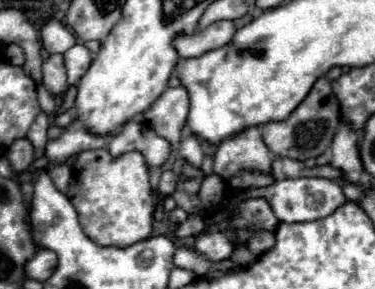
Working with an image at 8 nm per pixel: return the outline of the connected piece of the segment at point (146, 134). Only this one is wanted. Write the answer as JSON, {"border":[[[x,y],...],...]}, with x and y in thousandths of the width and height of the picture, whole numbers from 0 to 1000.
{"border":[[[349,415],[328,436],[317,464],[291,478],[285,519],[301,547],[365,519],[387,540],[392,574],[413,581],[413,574],[429,574],[451,547],[456,498],[440,478],[419,471],[397,443],[397,429],[387,429],[381,415]]]}

